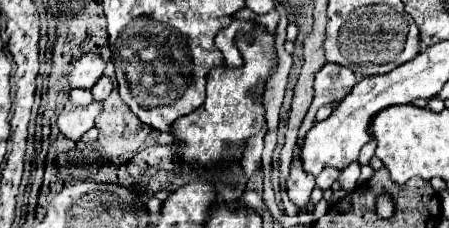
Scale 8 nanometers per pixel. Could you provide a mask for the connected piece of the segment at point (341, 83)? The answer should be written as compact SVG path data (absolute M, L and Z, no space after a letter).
M326 64L316 74L316 82L314 82L316 96L314 96L314 102L312 102L304 122L302 122L302 128L300 128L300 134L298 134L298 142L302 142L306 132L312 128L318 108L324 106L324 104L330 104L332 100L342 100L344 96L348 96L352 92L354 84L356 84L356 76L352 74L352 70L346 70L342 66Z

